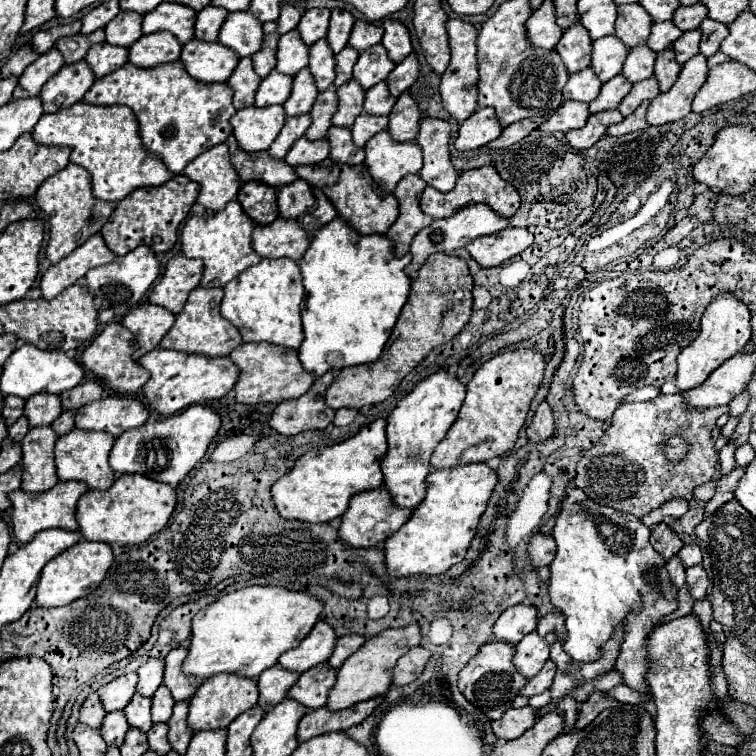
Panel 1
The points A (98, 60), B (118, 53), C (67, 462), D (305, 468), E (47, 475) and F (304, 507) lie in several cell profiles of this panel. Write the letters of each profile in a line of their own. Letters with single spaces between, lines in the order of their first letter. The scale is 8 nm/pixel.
A B
C
D F
E

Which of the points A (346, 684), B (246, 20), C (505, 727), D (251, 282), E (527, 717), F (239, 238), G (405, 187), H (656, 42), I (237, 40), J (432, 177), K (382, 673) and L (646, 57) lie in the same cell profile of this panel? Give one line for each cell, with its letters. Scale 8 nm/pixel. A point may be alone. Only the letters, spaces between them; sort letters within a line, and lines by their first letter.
A K
B I
C E
D
F
G
H
J
L

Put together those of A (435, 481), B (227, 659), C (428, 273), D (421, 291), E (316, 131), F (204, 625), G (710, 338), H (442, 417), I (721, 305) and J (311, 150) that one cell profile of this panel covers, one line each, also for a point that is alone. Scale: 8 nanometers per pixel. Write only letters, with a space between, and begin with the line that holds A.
A
B F
C D
E
G I
H
J

